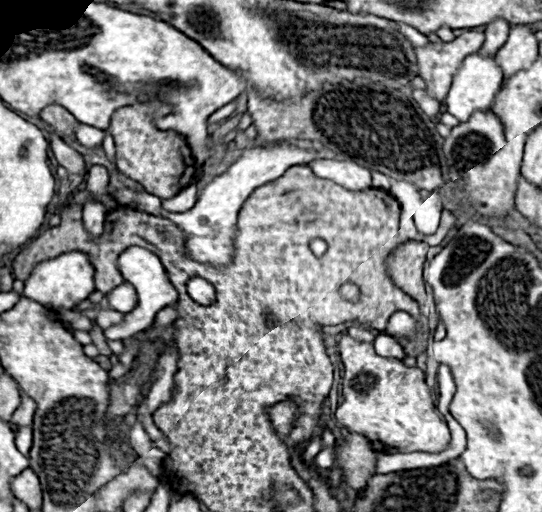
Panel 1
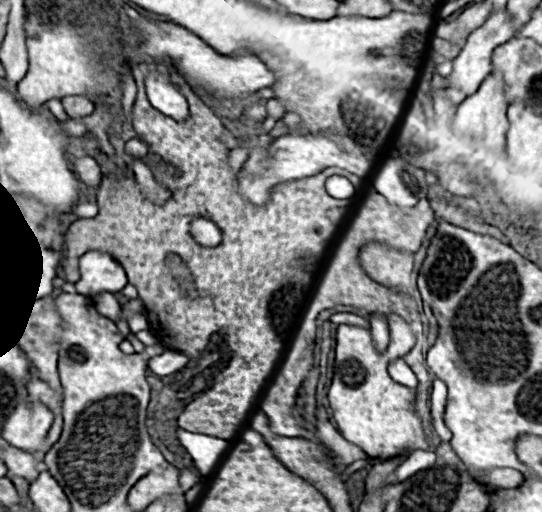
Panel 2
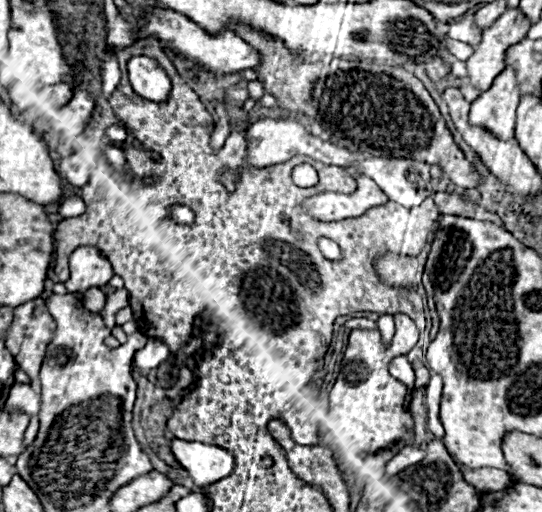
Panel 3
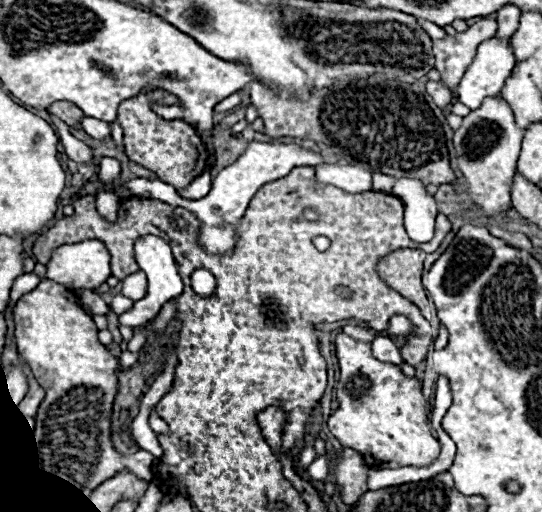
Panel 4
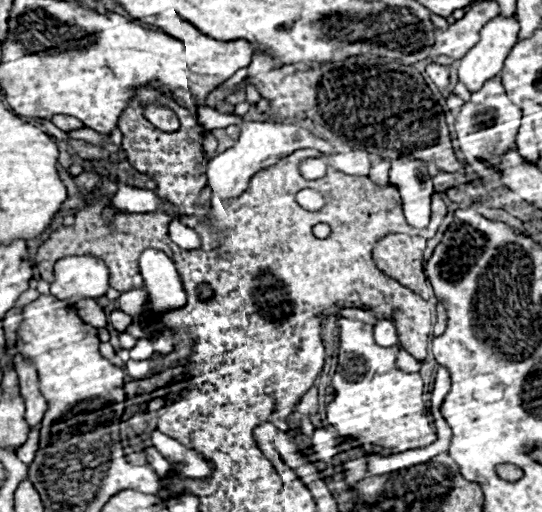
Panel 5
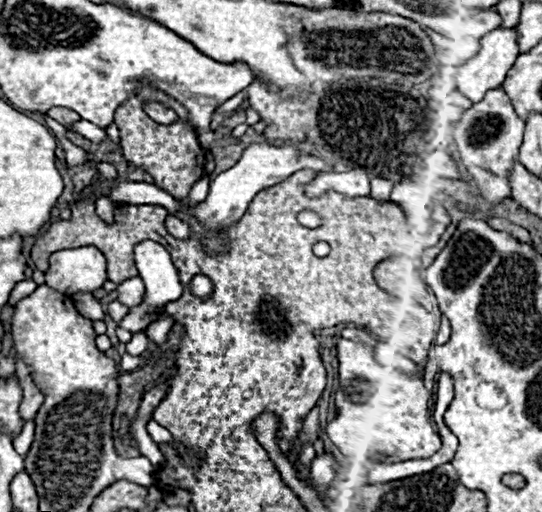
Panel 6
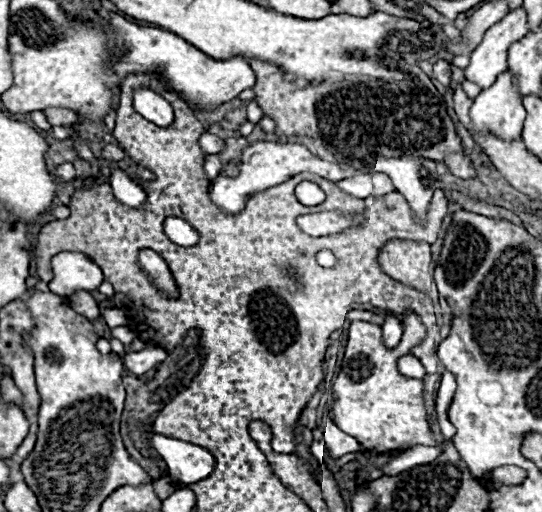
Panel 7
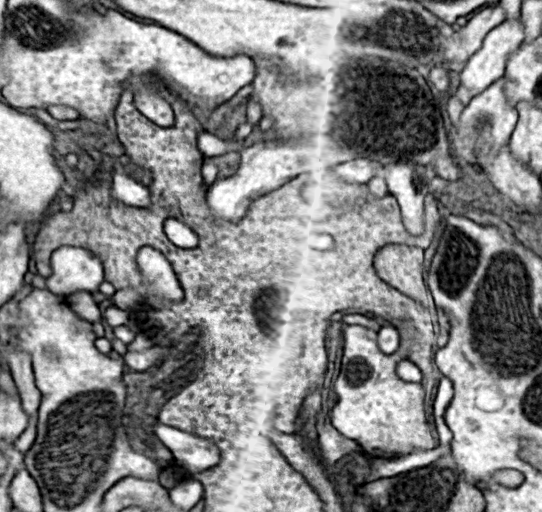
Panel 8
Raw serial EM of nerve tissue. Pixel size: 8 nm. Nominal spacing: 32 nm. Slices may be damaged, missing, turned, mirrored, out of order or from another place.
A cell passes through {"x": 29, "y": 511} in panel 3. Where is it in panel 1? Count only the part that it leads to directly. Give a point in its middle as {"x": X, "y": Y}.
{"x": 27, "y": 487}

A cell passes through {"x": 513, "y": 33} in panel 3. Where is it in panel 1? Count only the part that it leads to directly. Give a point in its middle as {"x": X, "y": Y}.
{"x": 477, "y": 83}

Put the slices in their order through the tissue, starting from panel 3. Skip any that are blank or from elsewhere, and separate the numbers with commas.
3, 2, 7, 8, 5, 6, 4, 1

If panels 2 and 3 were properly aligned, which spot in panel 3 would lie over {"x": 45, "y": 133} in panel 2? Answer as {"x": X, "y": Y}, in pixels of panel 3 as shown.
{"x": 34, "y": 134}

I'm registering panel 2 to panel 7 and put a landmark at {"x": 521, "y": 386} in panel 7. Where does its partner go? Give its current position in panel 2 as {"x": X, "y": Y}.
{"x": 512, "y": 394}

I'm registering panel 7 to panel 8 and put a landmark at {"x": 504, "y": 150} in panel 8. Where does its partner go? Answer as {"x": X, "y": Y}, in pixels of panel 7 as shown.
{"x": 516, "y": 149}

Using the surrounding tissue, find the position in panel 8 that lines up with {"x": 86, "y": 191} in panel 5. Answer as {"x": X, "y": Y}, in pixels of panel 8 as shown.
{"x": 85, "y": 180}

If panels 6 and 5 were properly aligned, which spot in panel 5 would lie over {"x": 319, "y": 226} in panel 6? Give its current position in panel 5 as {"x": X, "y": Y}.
{"x": 319, "y": 206}

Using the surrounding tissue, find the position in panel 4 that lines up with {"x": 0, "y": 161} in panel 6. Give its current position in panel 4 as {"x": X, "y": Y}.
{"x": 2, "y": 155}

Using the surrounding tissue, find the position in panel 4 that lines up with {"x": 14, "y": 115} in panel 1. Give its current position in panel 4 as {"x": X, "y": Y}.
{"x": 24, "y": 110}

